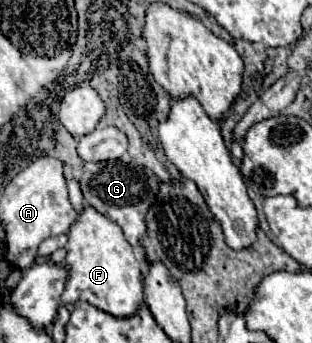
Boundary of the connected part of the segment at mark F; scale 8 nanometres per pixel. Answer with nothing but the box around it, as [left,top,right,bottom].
[62,205,144,317]

